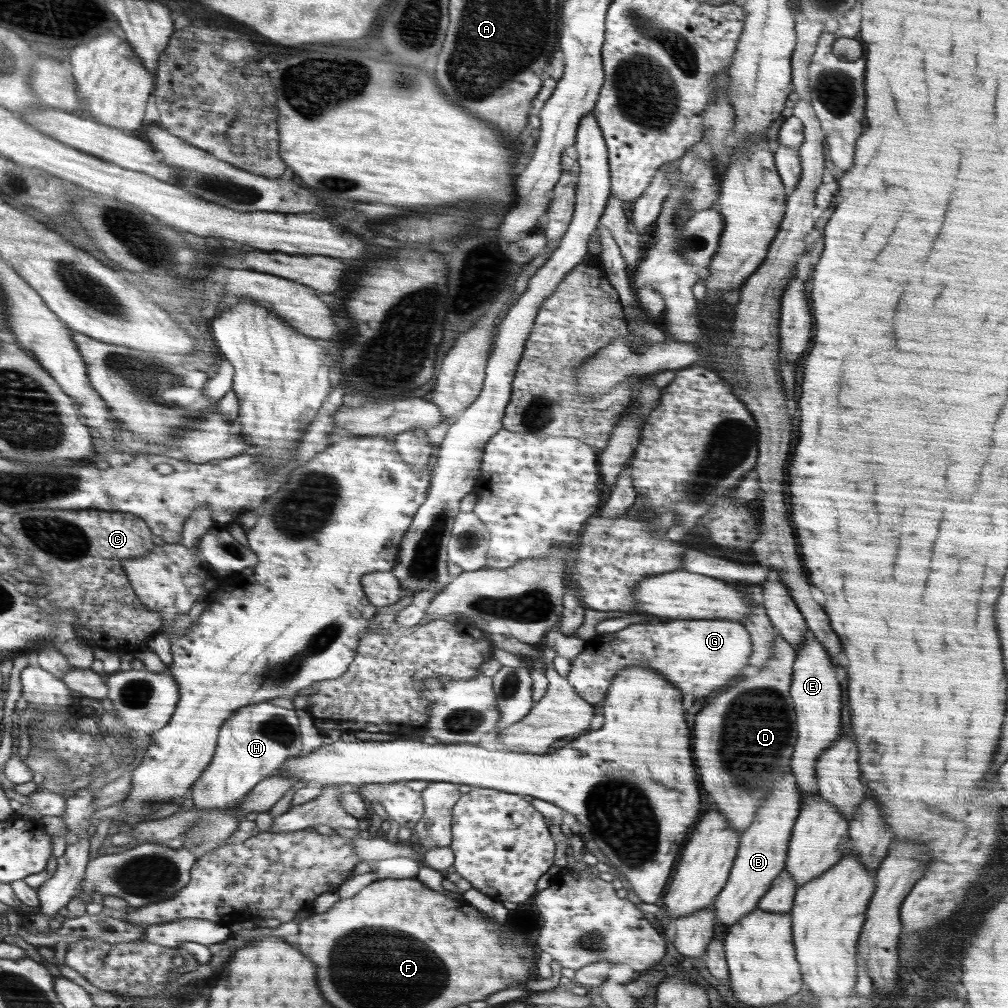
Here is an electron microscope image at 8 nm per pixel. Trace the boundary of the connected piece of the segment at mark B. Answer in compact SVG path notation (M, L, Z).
M786 768L770 798L766 798L755 812L754 822L741 833L739 847L726 884L717 894L711 908L716 916L716 926L732 926L756 909L762 895L770 888L774 879L785 870L788 845L792 829L803 806L800 790L791 768Z

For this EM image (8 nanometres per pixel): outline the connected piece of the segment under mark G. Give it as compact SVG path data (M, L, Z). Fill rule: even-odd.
M730 620L636 623L618 632L596 634L588 639L585 649L572 660L572 668L565 678L585 702L595 706L602 703L620 670L628 666L646 666L674 684L680 694L692 694L696 700L712 697L739 680L740 670L749 665L752 651L750 634L744 625Z

